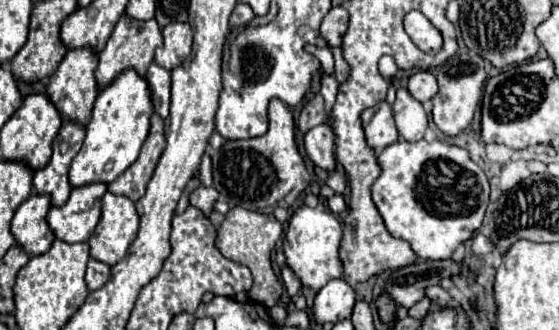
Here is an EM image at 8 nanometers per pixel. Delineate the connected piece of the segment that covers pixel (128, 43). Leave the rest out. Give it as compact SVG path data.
M122 16L120 22L116 24L116 28L112 30L112 36L108 38L104 50L98 56L98 68L96 68L96 84L98 90L106 88L116 76L120 76L124 70L132 68L138 72L138 76L146 76L146 70L150 66L150 62L154 60L154 52L156 48L162 44L162 32L156 26L156 20L148 20L148 22L136 22L128 16Z

